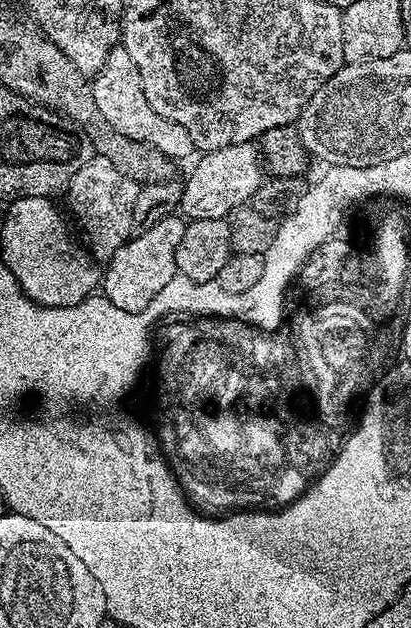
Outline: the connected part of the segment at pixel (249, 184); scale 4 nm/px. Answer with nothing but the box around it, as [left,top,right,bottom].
[180,143,263,220]

